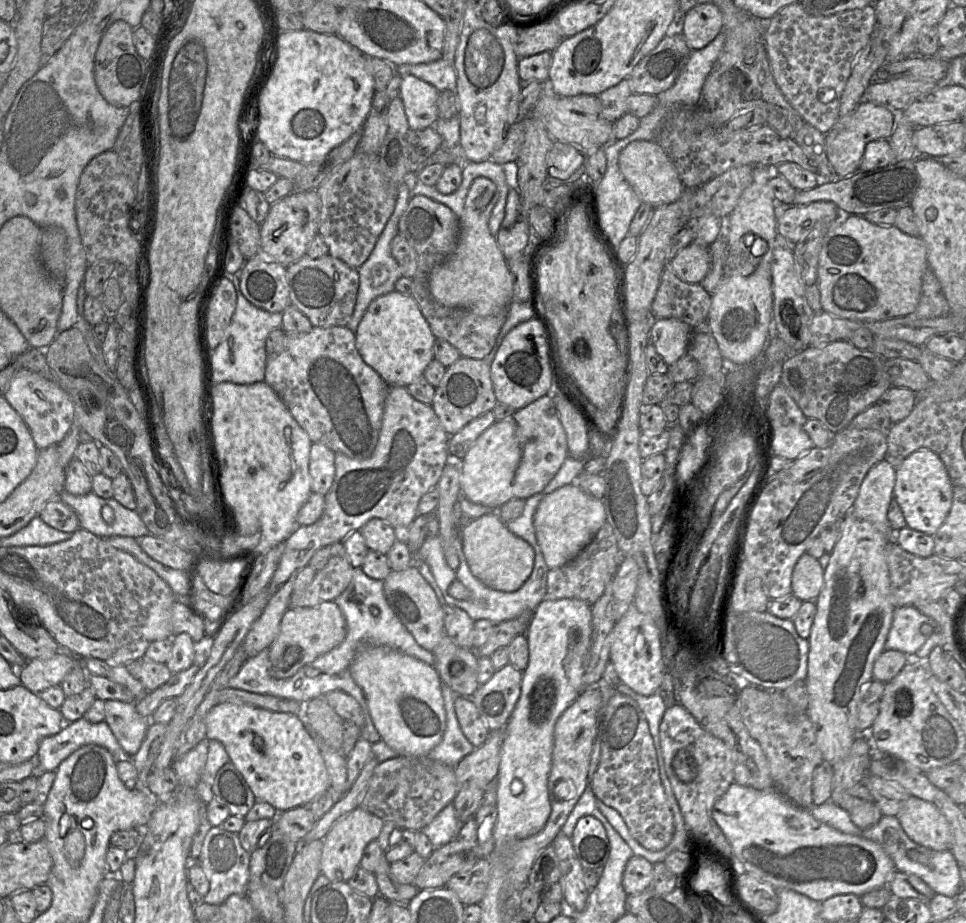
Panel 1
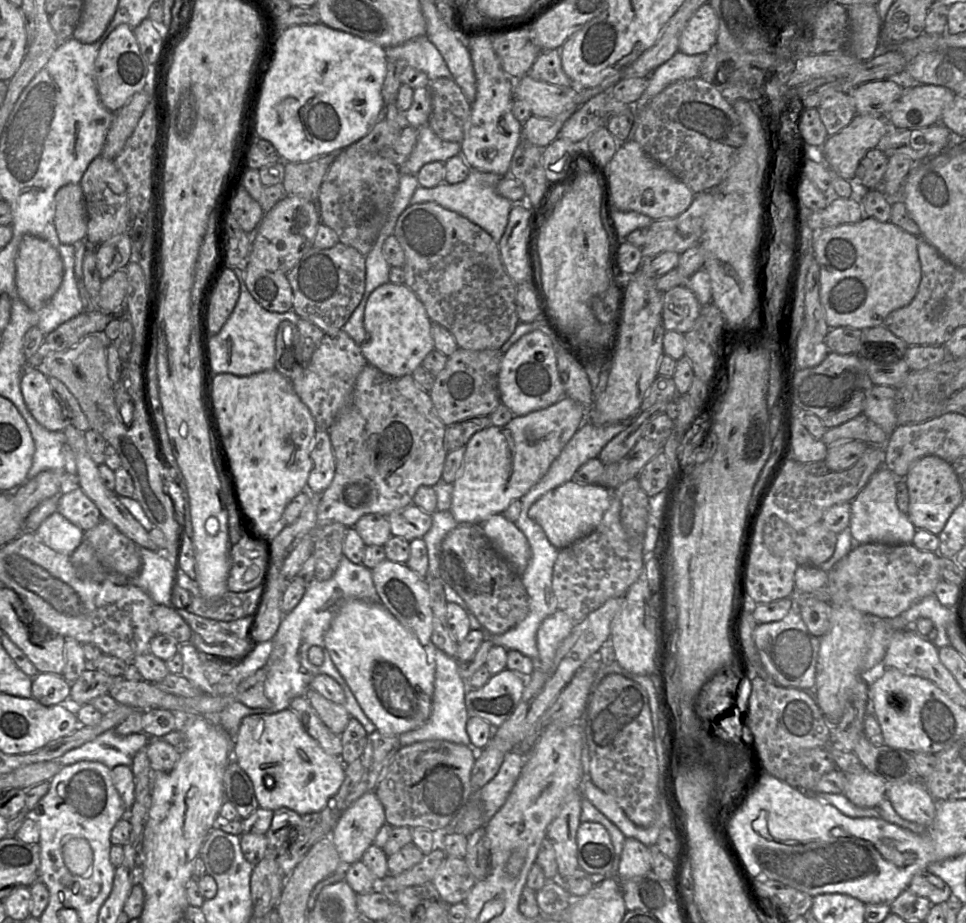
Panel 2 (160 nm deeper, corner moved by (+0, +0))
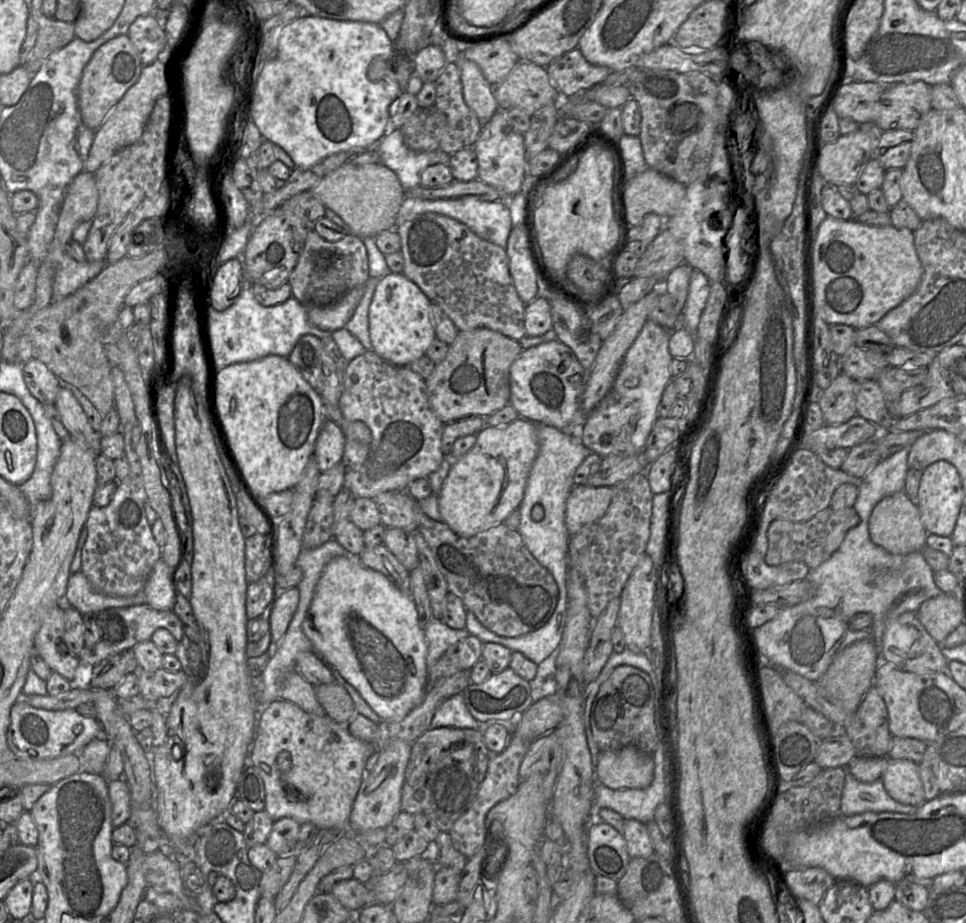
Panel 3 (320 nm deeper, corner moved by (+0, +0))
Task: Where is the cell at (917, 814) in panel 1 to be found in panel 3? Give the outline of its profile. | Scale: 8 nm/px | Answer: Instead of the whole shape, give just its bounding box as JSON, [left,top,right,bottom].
[881,760,925,807]

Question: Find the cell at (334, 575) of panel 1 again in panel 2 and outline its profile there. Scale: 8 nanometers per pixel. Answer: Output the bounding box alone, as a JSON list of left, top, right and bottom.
[313,523,347,580]

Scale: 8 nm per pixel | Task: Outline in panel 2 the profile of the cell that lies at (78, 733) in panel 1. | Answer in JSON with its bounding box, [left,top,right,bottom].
[55,729,150,769]

